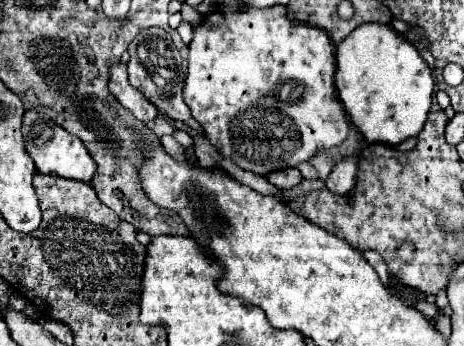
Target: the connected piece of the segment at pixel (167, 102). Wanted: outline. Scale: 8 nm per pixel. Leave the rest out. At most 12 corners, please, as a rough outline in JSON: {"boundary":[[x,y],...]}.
{"boundary":[[162,28],[128,46],[128,80],[204,136],[182,100],[182,58]]}

